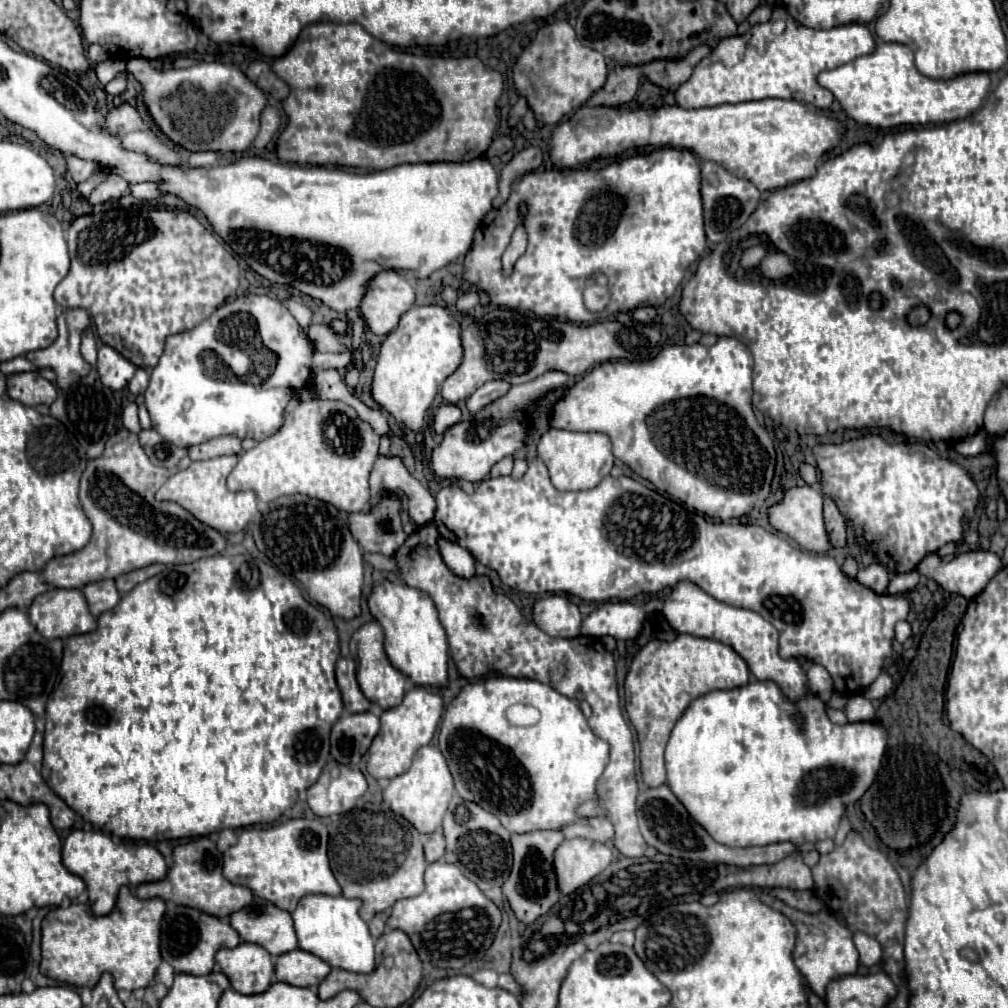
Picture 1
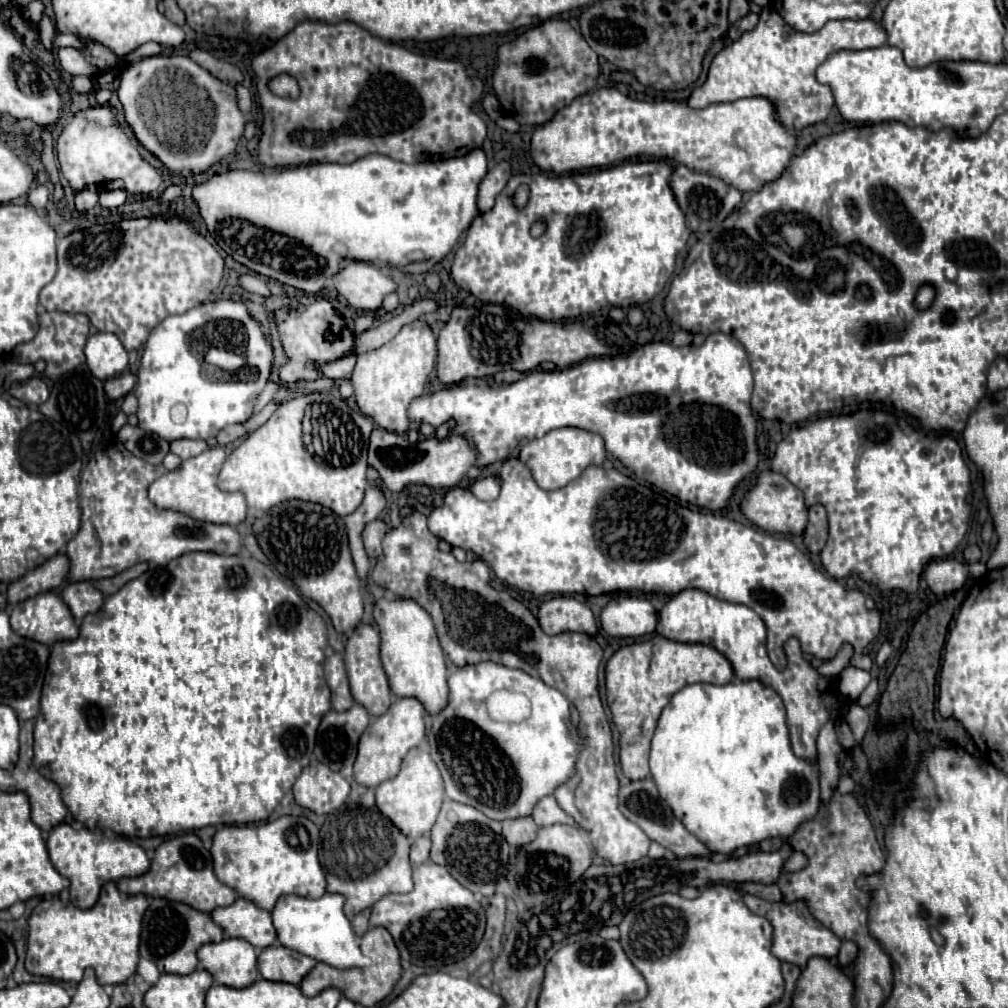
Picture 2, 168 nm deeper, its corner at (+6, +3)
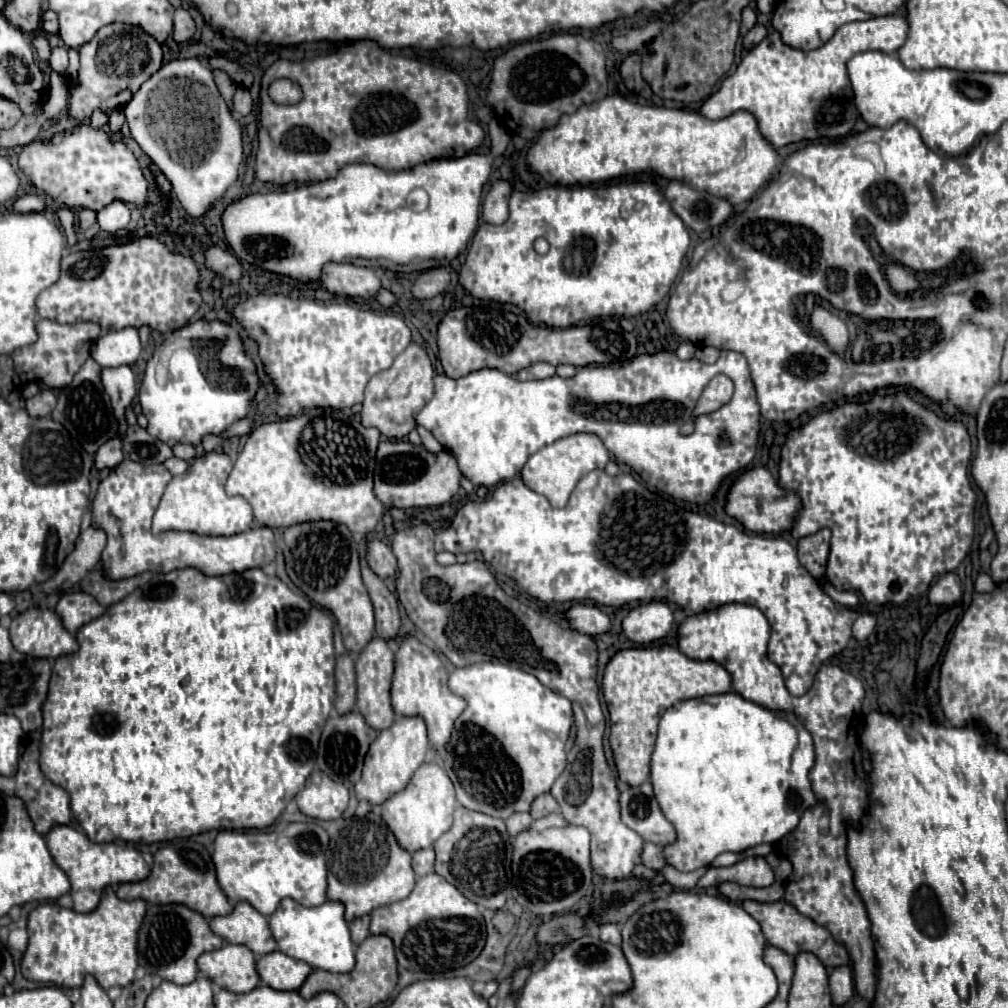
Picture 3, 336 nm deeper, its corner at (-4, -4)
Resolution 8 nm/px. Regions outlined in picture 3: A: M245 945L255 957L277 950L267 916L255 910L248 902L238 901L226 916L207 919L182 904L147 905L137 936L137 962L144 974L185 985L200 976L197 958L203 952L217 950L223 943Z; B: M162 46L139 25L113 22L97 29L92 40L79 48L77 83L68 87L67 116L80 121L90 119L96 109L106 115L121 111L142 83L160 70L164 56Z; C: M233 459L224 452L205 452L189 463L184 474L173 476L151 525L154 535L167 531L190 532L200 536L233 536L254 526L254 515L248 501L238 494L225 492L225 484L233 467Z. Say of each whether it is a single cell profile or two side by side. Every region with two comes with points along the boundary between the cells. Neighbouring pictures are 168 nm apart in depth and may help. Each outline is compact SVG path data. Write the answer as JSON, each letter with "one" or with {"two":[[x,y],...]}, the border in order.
{"A":{"two":[[208,920],[209,927],[224,941]]},"B":"one","C":"one"}

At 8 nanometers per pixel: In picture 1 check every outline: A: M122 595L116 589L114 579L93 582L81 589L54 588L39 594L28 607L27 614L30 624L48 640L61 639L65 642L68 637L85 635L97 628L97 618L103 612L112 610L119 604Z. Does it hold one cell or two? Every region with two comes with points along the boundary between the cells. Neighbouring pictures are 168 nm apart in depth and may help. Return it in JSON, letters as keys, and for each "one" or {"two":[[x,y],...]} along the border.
{"A":{"two":[[81,589],[89,612],[96,619]]}}

